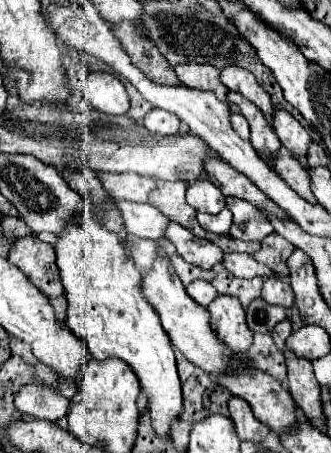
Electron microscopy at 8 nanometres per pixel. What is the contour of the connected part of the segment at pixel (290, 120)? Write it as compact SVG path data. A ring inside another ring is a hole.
M275 106L273 110L273 128L281 140L281 144L297 158L297 160L305 160L307 156L307 148L313 142L309 132L283 108Z

